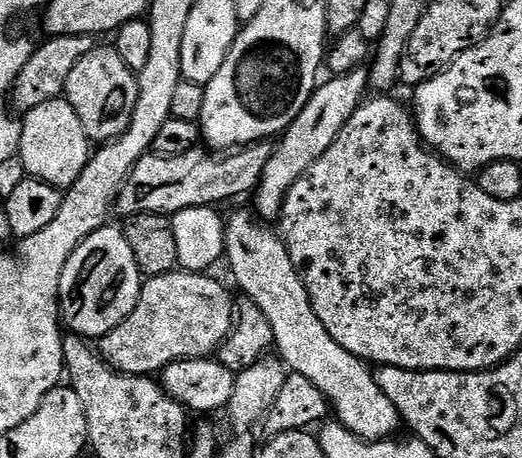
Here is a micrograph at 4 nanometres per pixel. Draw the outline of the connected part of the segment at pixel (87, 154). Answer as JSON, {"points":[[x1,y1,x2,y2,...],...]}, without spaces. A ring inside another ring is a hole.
{"points":[[65,98,49,100,44,102,44,106,36,106,31,112,25,113,21,117,20,127,22,137,18,143,18,156,26,171,23,173,59,190,71,188,92,155,92,141,86,137,76,110,72,110]]}

